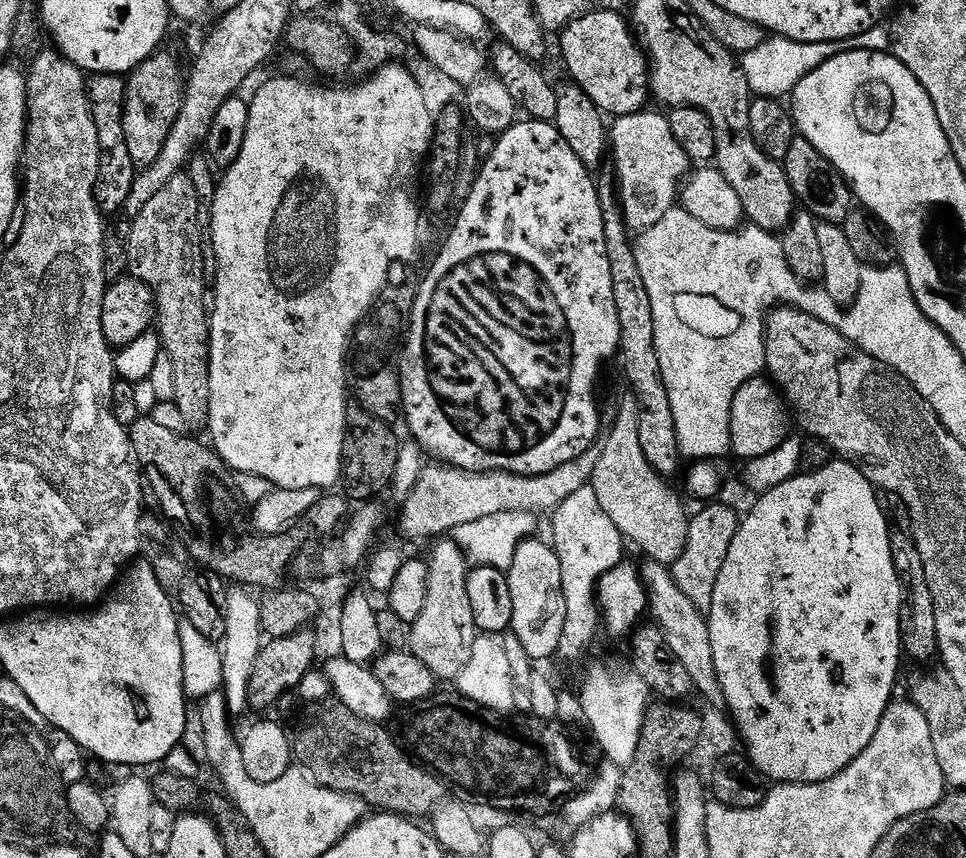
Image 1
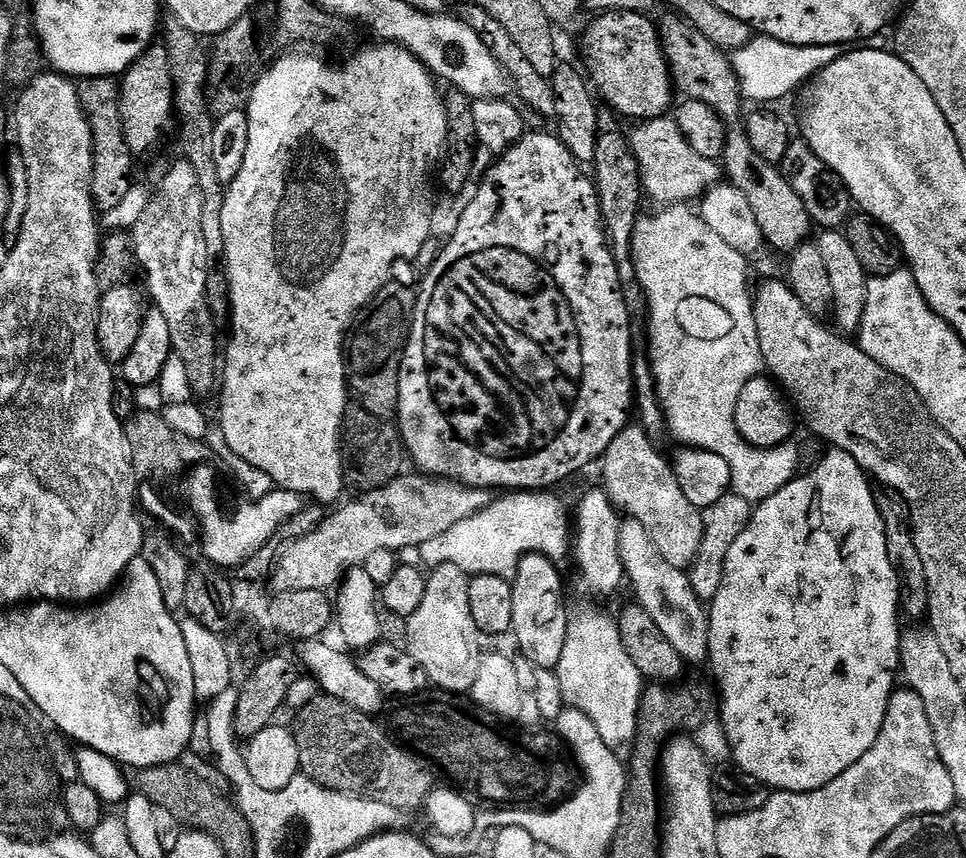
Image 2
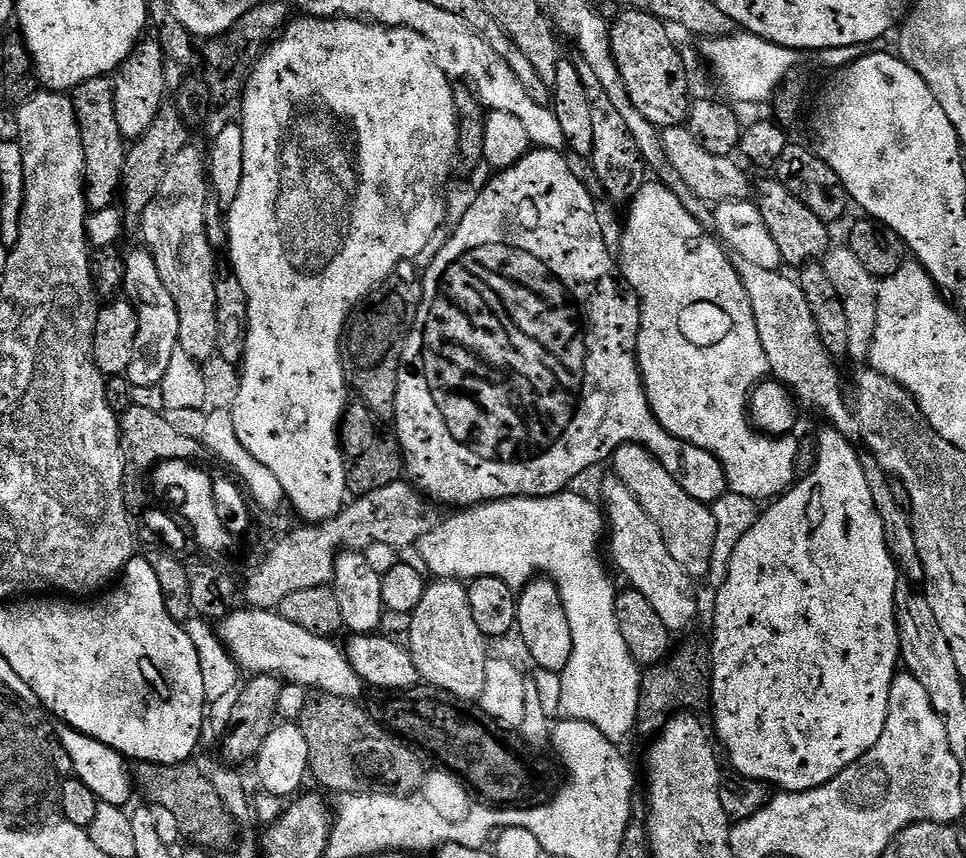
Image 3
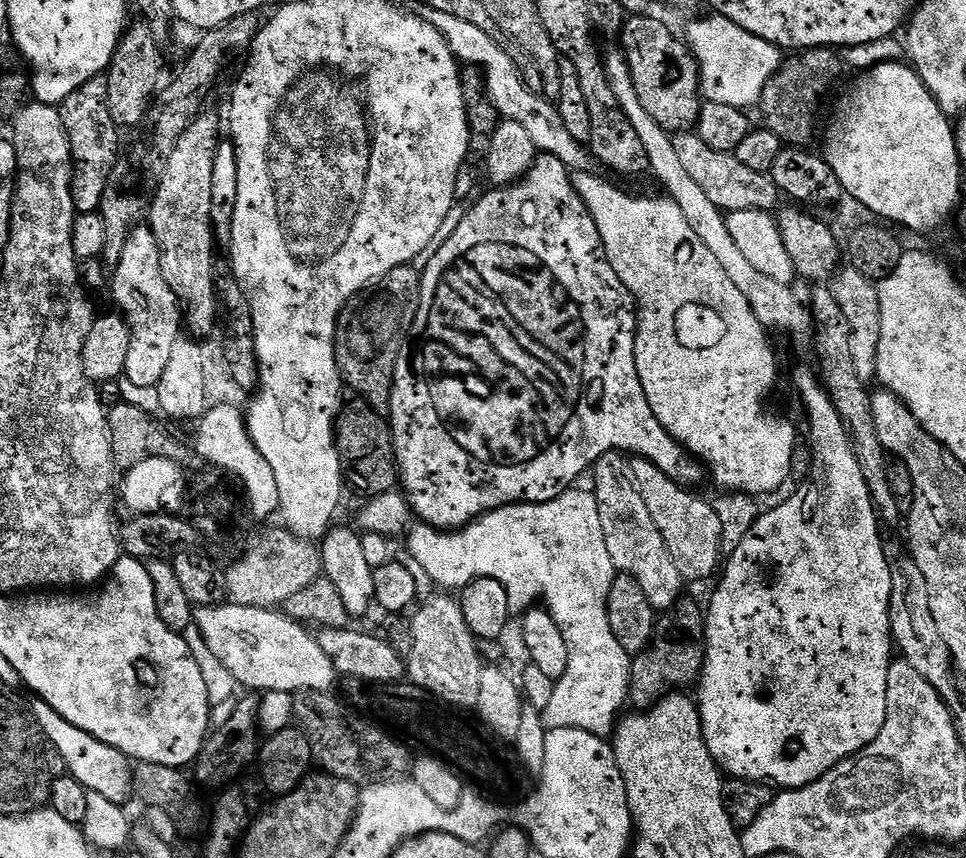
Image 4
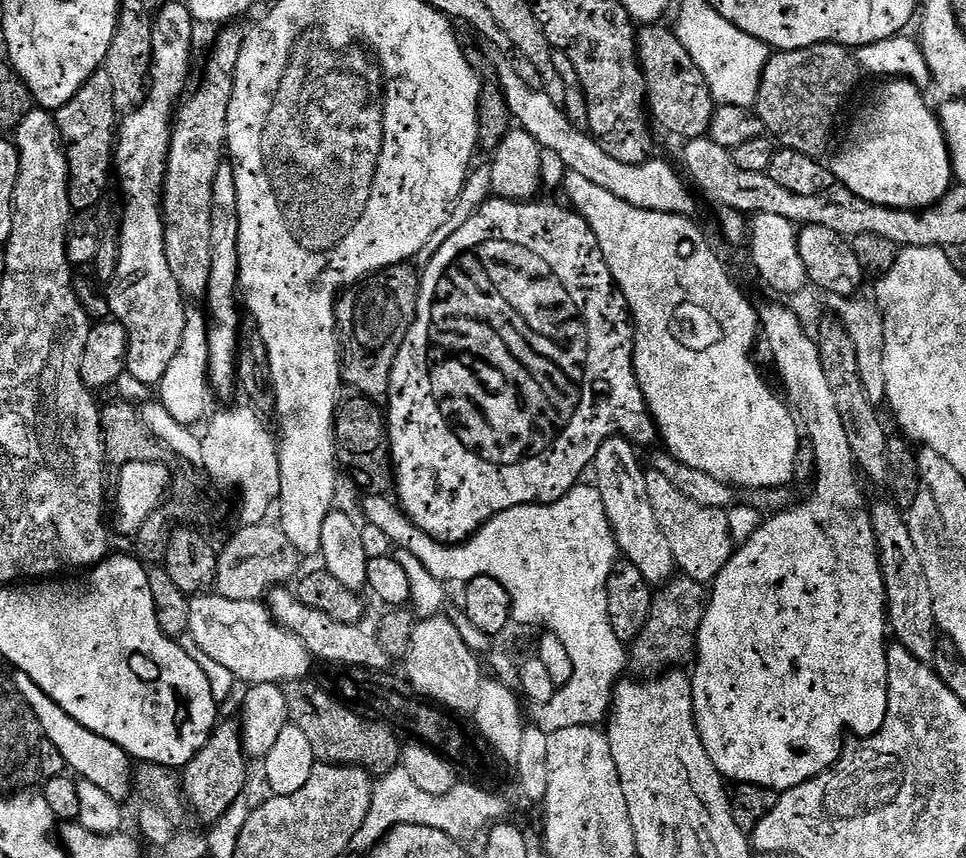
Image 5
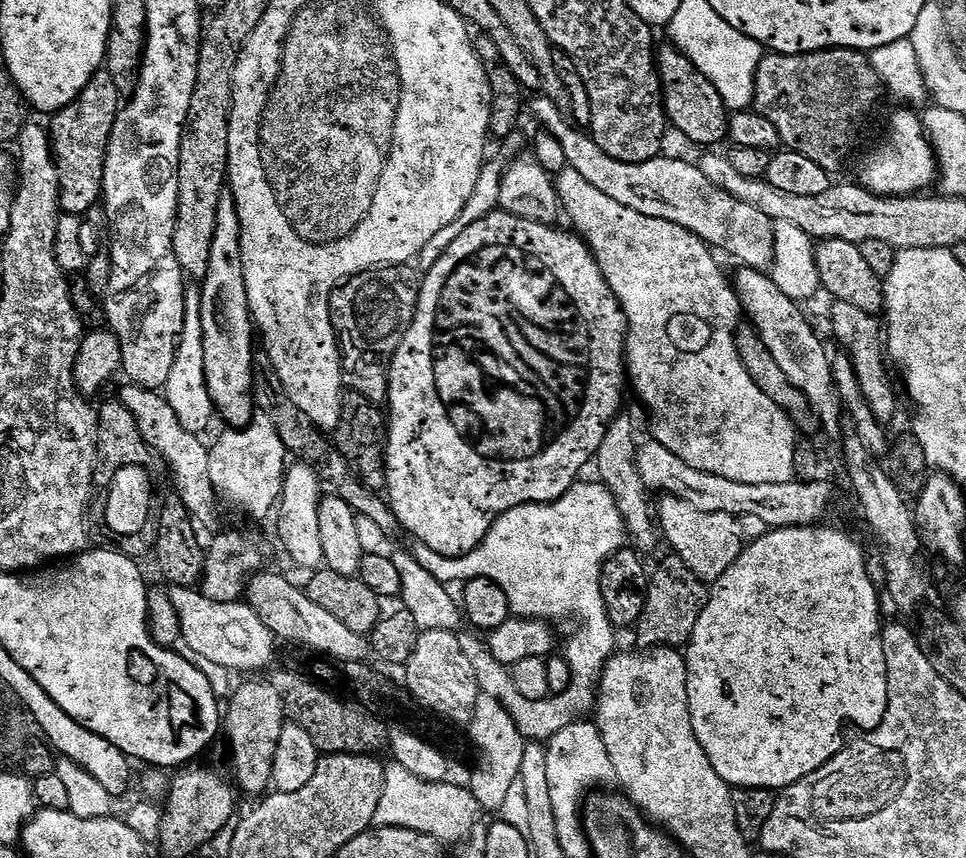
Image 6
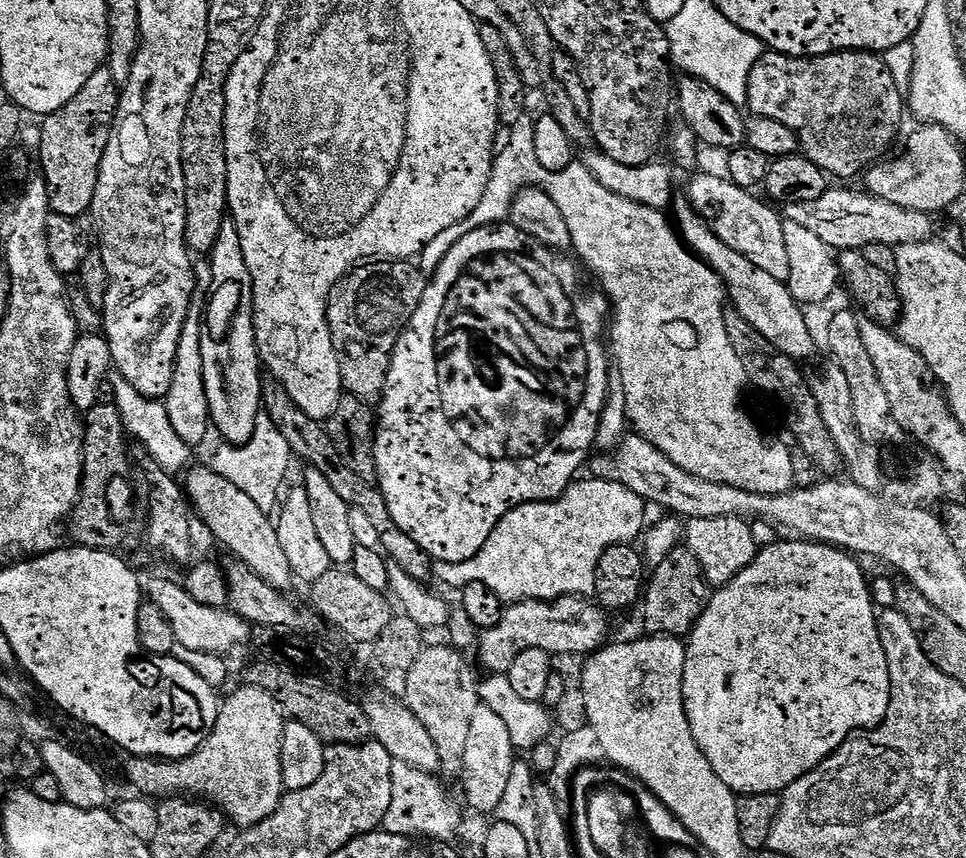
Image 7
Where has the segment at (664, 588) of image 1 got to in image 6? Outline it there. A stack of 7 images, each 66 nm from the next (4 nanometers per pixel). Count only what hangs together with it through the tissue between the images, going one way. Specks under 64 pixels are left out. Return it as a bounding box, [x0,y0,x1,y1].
[594,414,660,556]

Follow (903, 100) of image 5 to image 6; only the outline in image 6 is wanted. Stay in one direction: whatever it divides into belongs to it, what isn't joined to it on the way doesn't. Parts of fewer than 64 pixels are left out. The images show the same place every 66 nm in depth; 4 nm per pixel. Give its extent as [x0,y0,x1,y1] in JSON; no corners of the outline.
[859,112,938,196]

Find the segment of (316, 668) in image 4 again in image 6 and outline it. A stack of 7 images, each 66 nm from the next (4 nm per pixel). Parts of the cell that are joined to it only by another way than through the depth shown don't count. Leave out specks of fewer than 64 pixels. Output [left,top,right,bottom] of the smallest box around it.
[171,587,278,674]

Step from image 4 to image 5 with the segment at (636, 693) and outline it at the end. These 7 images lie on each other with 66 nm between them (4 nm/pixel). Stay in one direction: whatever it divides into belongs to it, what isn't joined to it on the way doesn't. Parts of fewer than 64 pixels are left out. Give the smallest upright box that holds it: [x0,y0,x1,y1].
[630,574,708,678]

